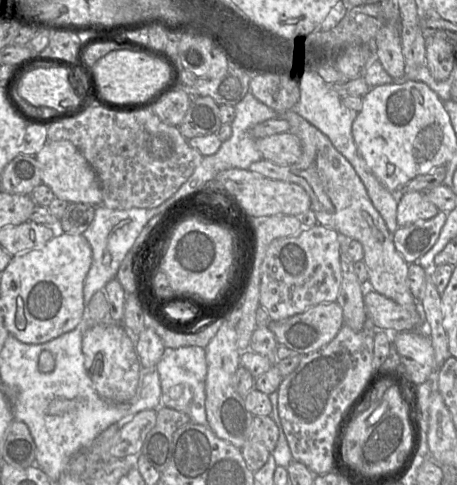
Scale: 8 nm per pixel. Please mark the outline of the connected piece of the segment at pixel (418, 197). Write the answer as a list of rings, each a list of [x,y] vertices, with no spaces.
[[[409,191],[398,194],[397,224],[399,227],[433,218],[439,209],[428,200],[425,193]]]

